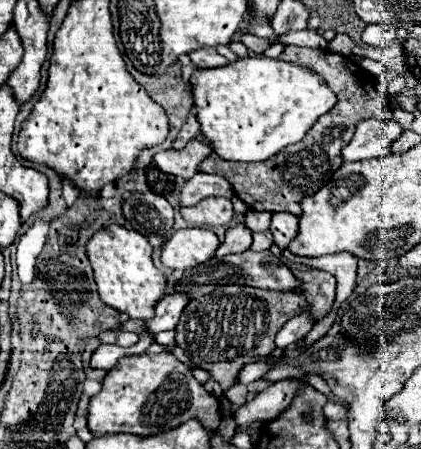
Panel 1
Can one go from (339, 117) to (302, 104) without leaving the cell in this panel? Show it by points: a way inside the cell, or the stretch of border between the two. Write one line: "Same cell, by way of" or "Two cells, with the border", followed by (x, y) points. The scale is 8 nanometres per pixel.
Two cells, with the border (305, 135), (323, 115), (331, 112), (331, 109), (337, 104), (336, 93), (331, 91), (331, 88), (326, 84)

